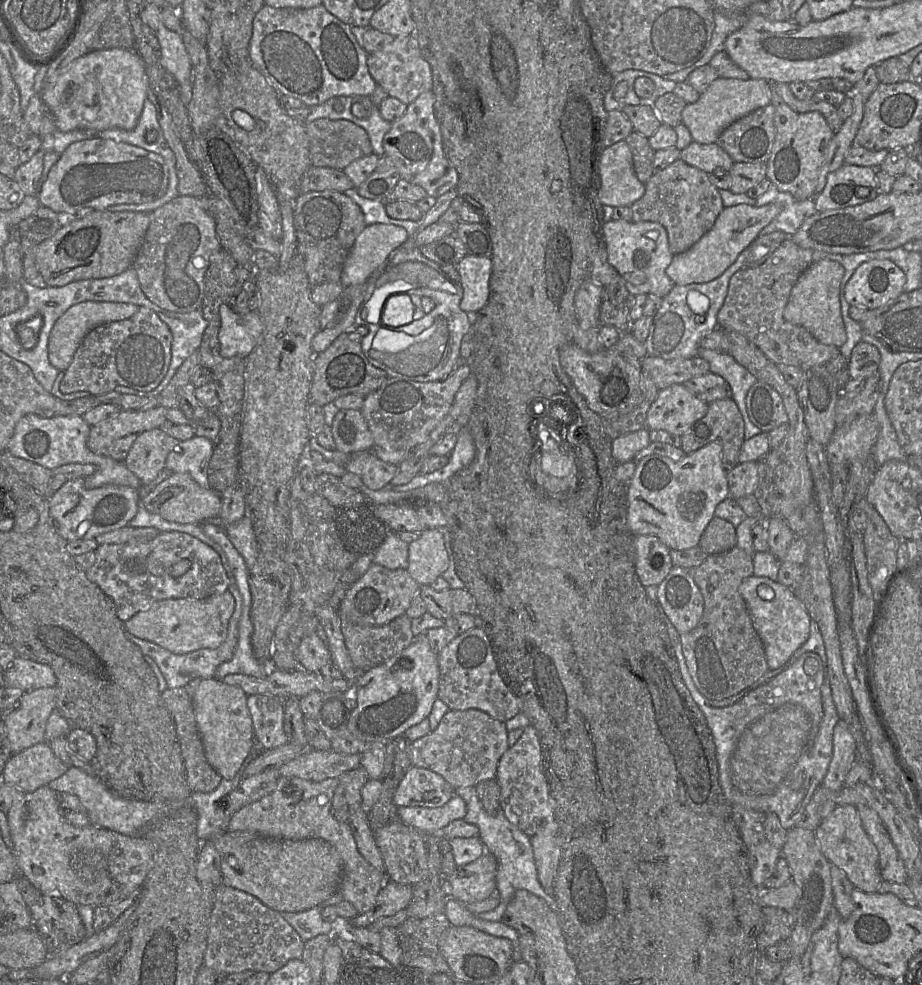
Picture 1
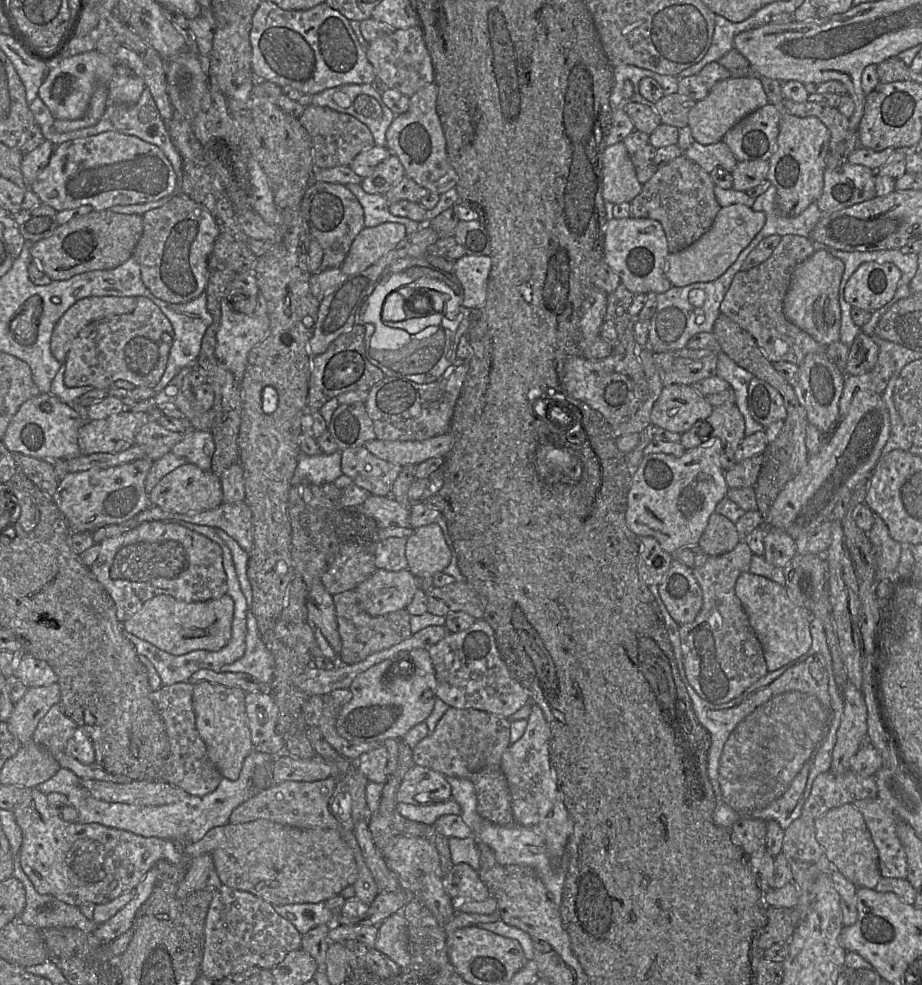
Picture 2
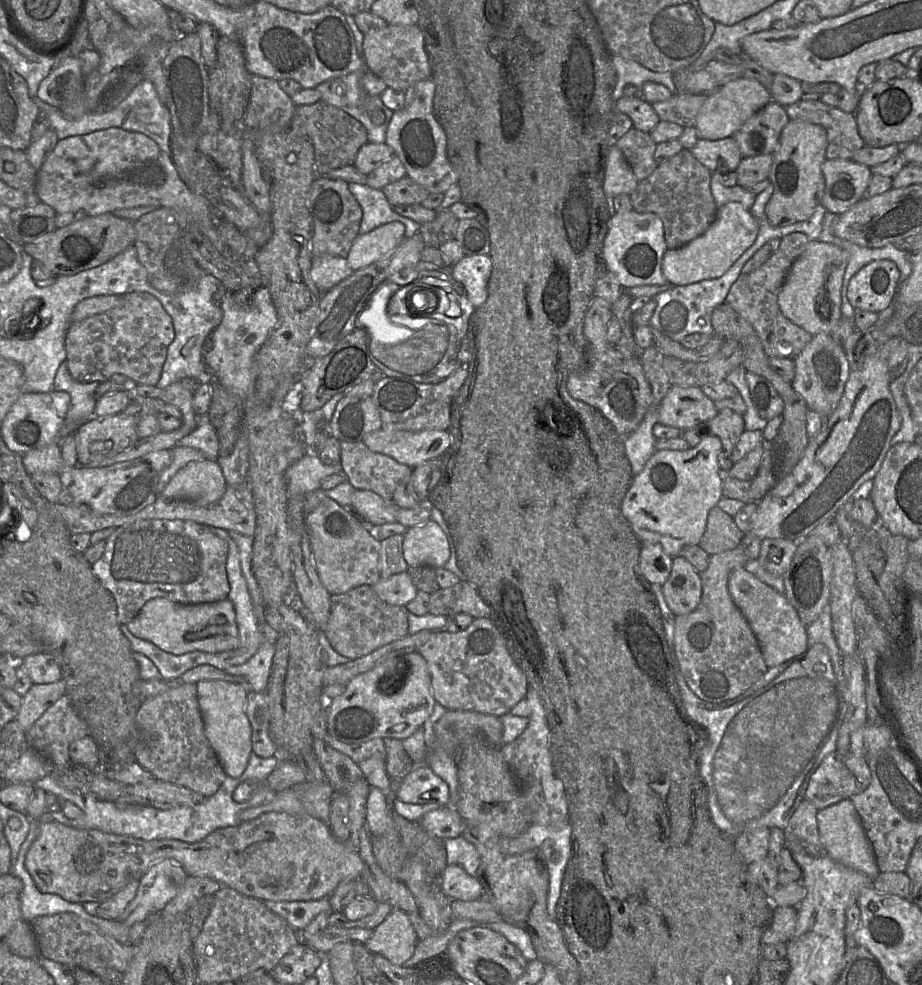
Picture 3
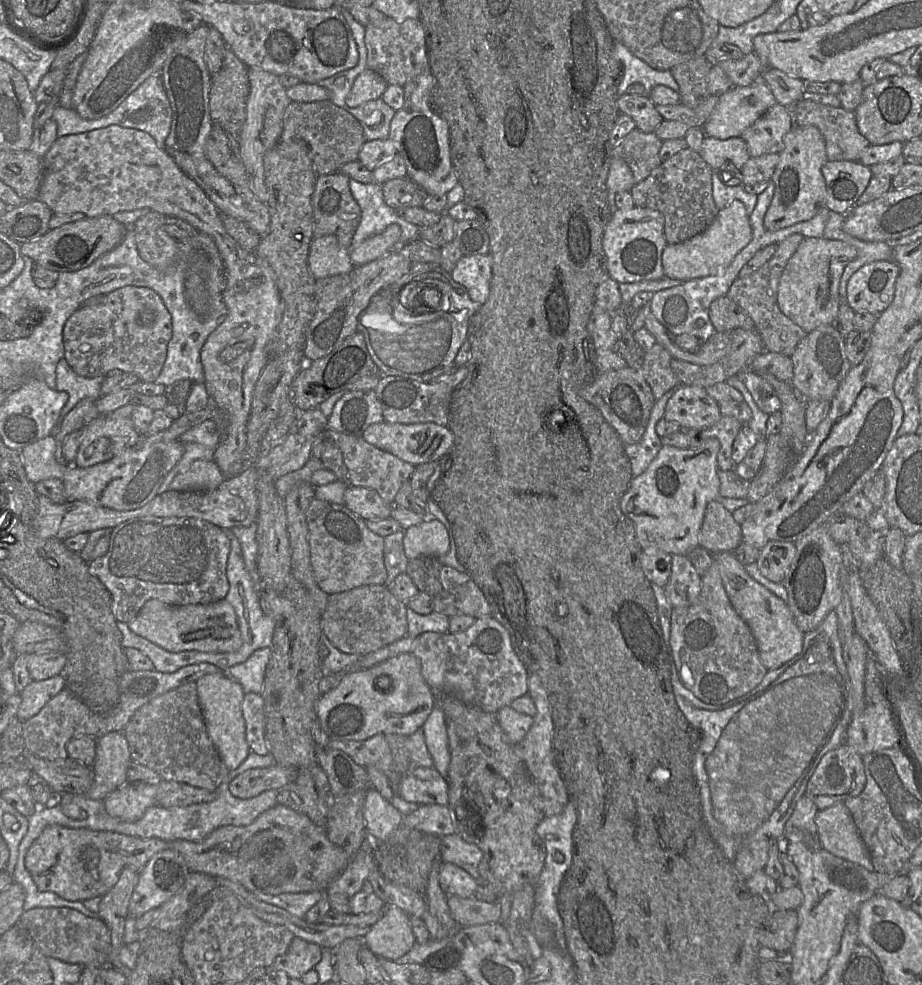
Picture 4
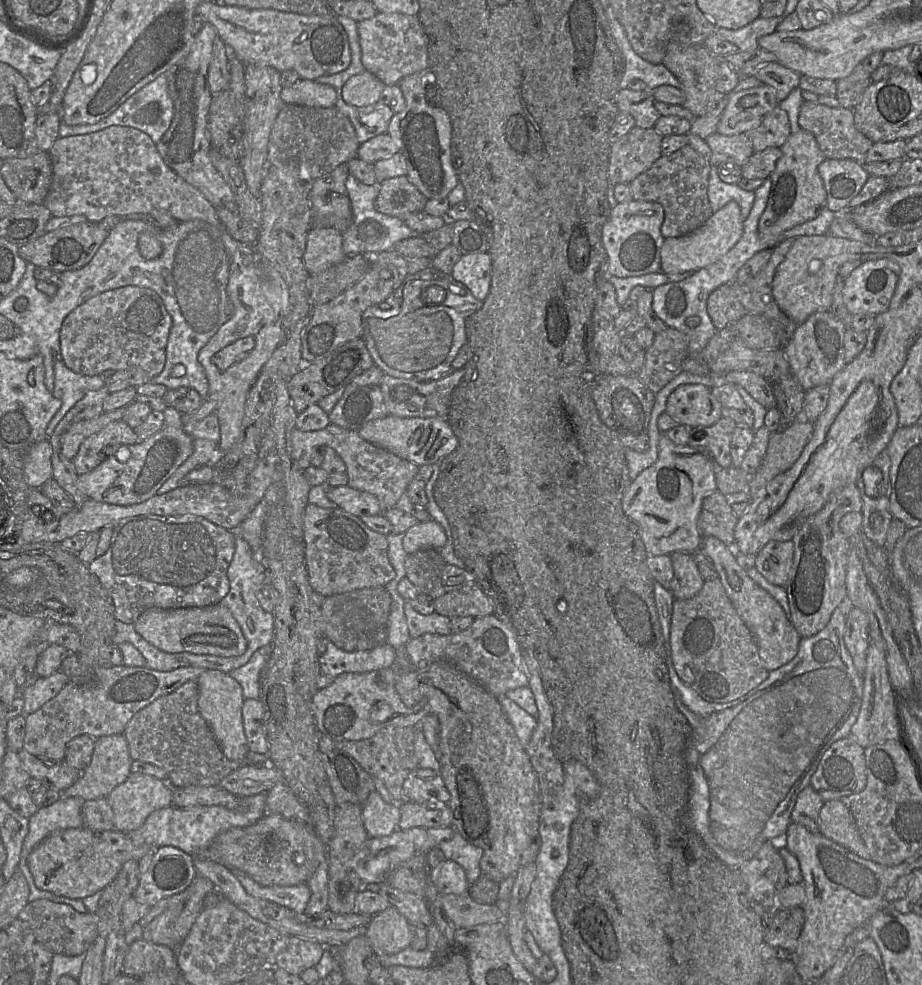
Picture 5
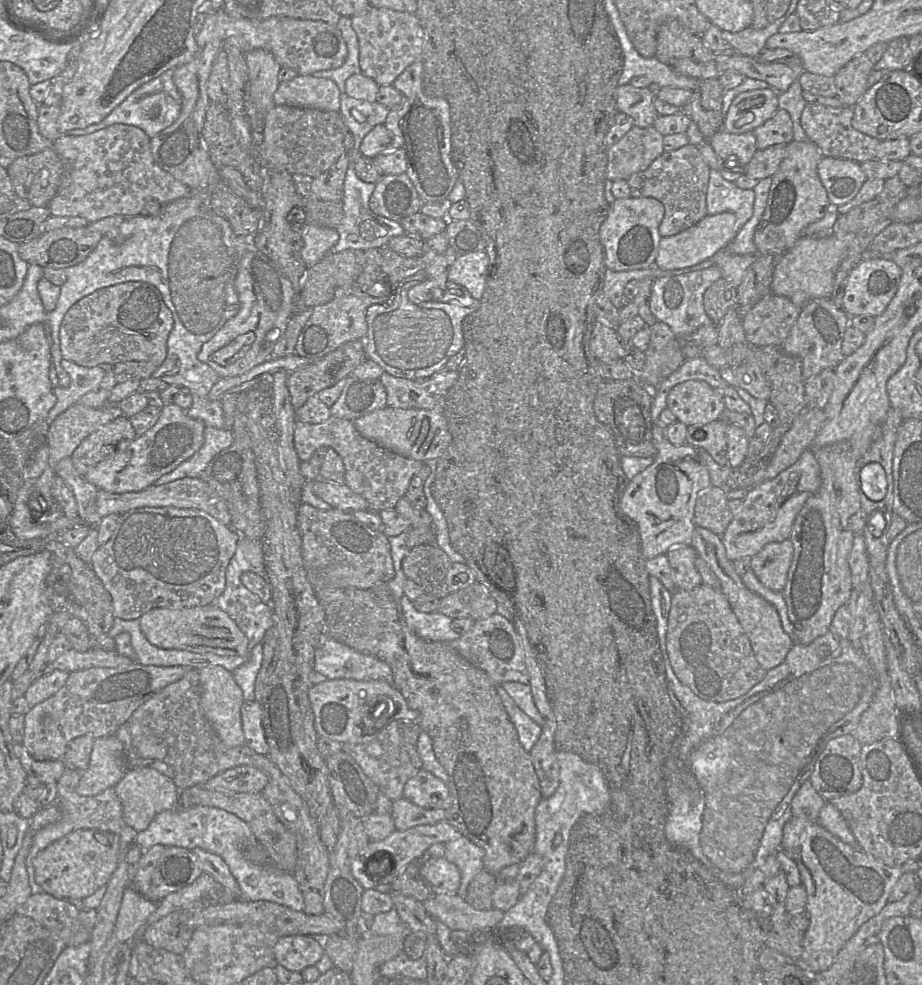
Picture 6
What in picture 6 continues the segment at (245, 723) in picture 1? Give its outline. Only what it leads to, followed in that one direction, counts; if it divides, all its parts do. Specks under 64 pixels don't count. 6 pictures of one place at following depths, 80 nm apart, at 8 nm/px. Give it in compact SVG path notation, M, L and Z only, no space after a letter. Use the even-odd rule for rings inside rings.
M209 666L199 669L201 682L200 707L204 717L228 747L244 745L244 733L241 721L241 707L244 702L243 692L235 682L232 672L221 666Z

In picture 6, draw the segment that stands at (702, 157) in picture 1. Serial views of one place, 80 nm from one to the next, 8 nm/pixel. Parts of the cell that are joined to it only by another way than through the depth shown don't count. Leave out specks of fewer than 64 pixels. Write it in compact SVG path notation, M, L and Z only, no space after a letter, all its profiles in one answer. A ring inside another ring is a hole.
M725 130L715 133L709 143L720 160L737 156L741 167L745 168L757 151L756 138L753 132L732 134Z

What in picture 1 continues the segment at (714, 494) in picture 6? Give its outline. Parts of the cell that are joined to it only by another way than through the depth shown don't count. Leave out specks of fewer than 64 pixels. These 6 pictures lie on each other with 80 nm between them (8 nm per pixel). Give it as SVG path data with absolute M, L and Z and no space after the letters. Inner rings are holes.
M714 516L703 531L699 546L707 554L720 554L737 544L736 528L727 520Z

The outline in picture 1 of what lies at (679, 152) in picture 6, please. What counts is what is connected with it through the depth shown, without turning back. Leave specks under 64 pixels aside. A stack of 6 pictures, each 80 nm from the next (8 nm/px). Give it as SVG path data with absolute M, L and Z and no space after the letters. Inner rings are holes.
M680 158L656 171L645 183L645 193L631 205L632 221L652 221L661 224L667 231L670 252L683 253L696 244L714 225L723 210L723 202L709 175Z

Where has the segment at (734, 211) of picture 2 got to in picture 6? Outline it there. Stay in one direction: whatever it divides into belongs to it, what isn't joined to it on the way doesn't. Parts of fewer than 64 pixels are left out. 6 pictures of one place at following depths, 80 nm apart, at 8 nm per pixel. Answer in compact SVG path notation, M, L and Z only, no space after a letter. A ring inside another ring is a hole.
M732 212L706 215L692 227L669 237L662 237L655 260L661 270L677 270L699 264L712 257L718 250L727 247L738 233L736 216Z

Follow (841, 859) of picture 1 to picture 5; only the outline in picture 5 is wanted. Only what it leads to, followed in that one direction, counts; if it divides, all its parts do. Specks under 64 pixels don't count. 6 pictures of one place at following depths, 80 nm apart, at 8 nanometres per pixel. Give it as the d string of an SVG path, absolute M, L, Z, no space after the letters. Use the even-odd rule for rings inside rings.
M840 800L824 803L819 815L819 832L861 858L870 860L853 815Z

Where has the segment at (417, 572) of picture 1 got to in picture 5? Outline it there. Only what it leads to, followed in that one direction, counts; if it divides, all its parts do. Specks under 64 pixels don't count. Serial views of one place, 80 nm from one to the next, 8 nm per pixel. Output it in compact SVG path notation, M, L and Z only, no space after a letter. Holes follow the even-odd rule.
M436 521L417 523L407 530L403 539L403 548L411 554L421 548L441 549L447 541L443 527Z

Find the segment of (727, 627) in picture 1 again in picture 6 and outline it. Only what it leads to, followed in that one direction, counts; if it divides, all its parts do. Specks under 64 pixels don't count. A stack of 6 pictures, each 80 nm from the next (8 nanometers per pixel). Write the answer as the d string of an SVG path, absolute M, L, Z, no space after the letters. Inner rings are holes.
M702 583L672 595L667 652L679 681L704 700L726 702L745 695L766 672L755 658L748 636L720 588Z

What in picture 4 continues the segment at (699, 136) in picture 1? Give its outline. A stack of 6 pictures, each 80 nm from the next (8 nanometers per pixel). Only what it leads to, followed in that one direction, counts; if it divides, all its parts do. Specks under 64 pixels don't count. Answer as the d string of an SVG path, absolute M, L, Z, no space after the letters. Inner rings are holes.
M763 80L749 86L734 86L719 101L702 126L706 137L725 140L742 133L777 103Z

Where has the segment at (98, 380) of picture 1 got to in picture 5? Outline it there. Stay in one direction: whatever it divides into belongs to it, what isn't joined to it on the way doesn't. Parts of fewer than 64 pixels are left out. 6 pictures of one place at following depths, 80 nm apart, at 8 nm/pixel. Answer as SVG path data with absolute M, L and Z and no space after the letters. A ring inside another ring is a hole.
M134 285L108 290L88 299L64 319L60 330L61 358L69 369L84 376L101 375L109 369L117 371L138 368L154 378L165 365L171 326L172 317L154 290Z

